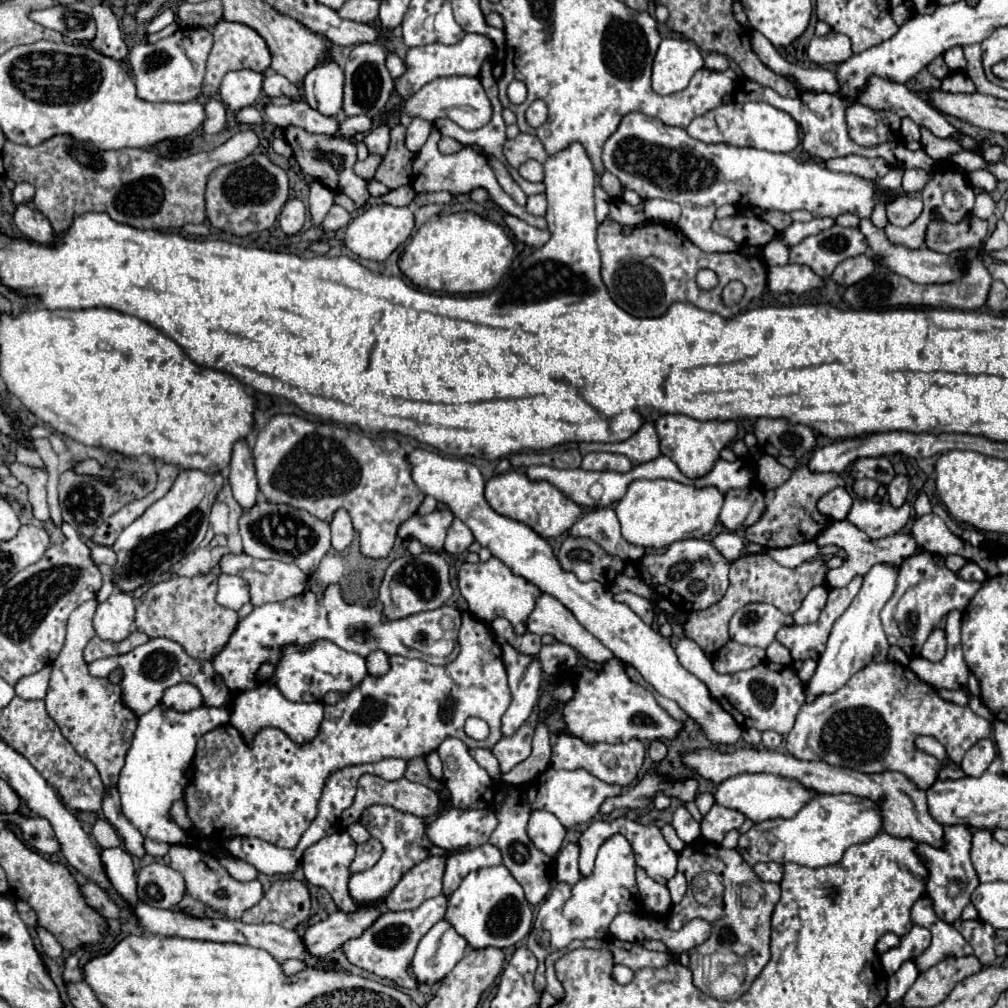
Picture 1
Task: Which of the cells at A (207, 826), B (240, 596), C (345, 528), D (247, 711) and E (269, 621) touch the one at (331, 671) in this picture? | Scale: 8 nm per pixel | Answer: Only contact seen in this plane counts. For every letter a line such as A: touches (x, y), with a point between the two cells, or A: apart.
A: touches (356, 686)
B: apart
C: apart
D: touches (291, 699)
E: touches (316, 641)

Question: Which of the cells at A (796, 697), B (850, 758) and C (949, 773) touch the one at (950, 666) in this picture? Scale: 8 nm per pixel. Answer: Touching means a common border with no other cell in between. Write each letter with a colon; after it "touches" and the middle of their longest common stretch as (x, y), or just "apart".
A: apart
B: touches (921, 679)
C: apart

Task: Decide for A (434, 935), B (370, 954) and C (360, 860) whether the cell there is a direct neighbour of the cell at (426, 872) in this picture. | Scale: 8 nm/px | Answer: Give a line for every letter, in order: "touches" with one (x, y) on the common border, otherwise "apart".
A: apart
B: touches (415, 907)
C: apart

